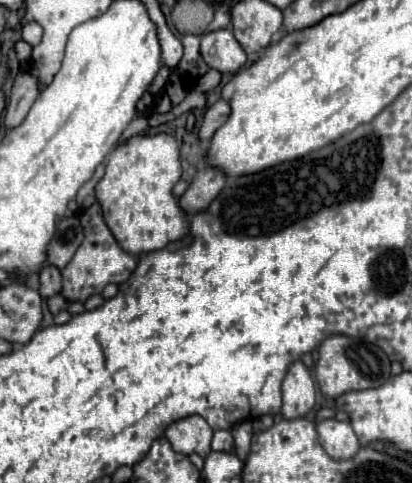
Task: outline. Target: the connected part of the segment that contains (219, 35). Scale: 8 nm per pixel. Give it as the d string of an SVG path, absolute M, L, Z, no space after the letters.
M219 29L203 35L201 55L205 63L219 73L237 73L247 61L247 55L239 41L235 41L231 29Z

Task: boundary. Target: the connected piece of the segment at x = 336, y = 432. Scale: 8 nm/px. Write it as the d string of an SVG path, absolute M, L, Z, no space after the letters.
M337 419L317 421L317 435L319 443L333 459L351 459L361 447L351 423L345 421Z

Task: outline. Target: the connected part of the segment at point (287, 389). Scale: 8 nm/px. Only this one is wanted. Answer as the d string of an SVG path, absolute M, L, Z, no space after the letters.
M295 361L283 379L283 419L305 417L315 405L315 383L301 361Z

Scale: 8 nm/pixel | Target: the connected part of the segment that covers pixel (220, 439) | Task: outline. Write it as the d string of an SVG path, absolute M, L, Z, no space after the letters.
M215 431L211 447L213 447L213 451L231 453L233 451L233 437L231 437L231 433L229 431Z

